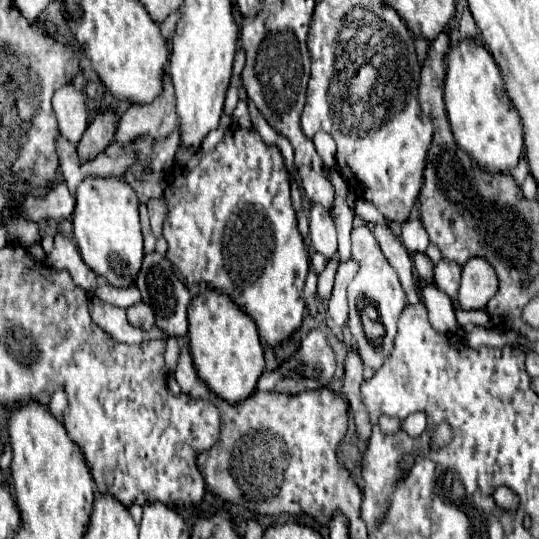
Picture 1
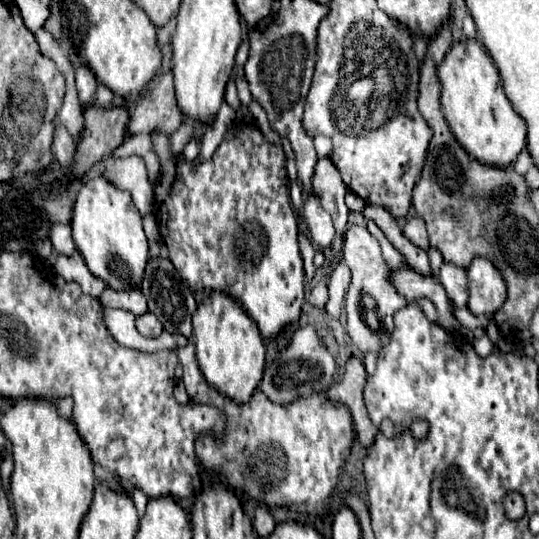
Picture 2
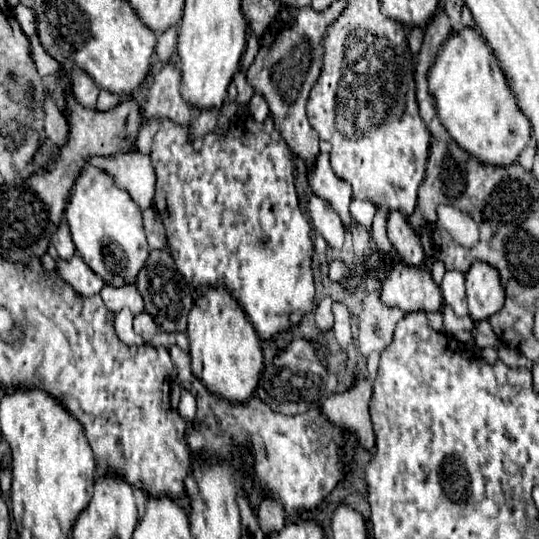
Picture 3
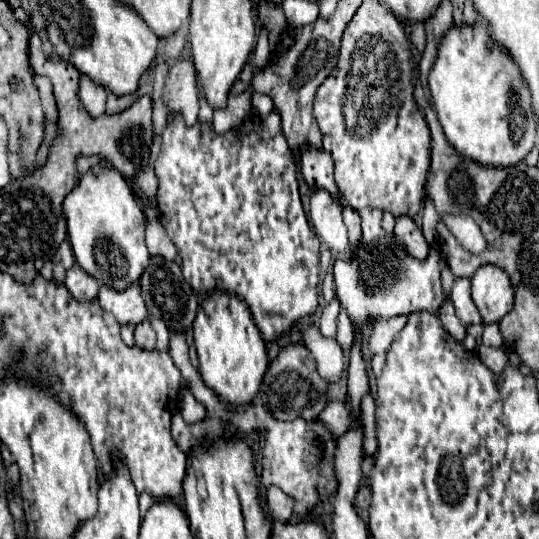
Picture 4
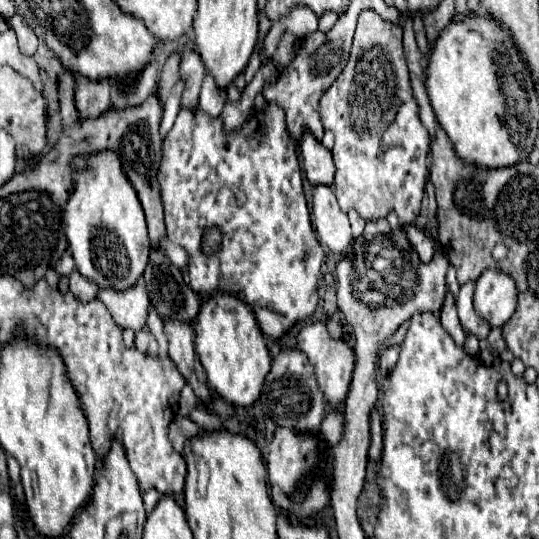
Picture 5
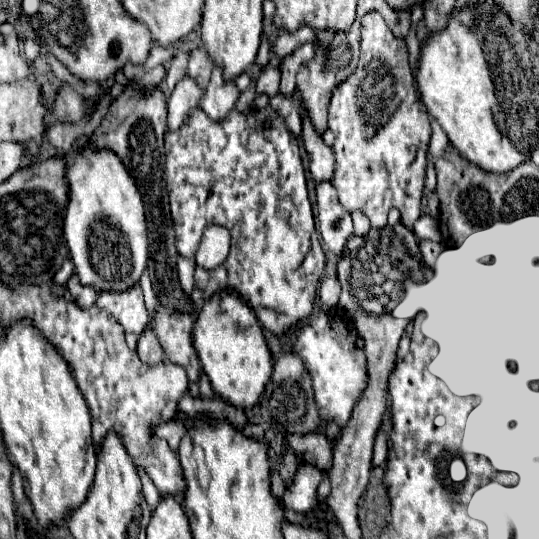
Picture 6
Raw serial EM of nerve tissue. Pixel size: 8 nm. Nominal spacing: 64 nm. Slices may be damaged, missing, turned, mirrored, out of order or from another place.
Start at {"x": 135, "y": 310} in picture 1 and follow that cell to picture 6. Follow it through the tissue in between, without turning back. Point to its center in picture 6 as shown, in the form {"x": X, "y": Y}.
{"x": 150, "y": 352}

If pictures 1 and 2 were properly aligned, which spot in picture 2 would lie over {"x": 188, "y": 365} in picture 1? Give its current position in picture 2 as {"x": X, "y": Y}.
{"x": 193, "y": 366}

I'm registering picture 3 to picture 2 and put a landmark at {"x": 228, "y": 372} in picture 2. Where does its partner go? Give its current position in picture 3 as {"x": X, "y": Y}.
{"x": 222, "y": 372}

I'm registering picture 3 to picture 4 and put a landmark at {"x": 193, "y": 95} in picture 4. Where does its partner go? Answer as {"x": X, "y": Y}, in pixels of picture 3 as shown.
{"x": 190, "y": 94}

